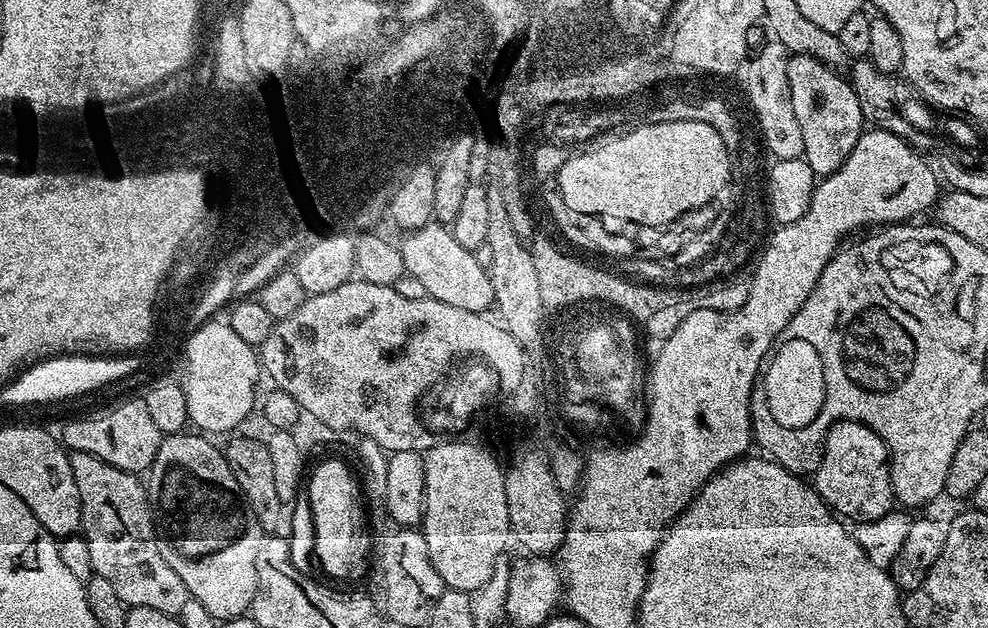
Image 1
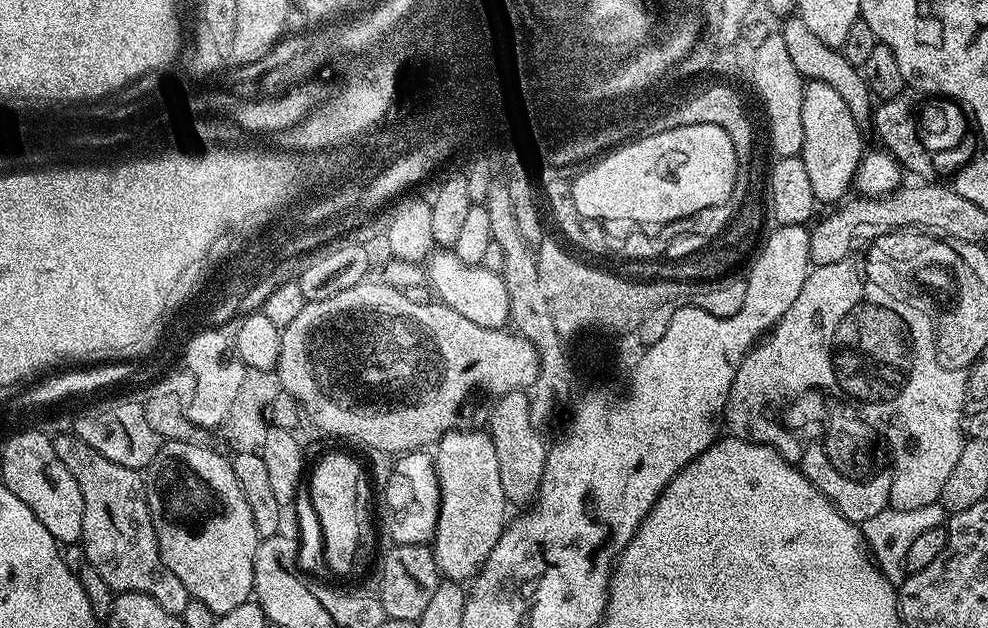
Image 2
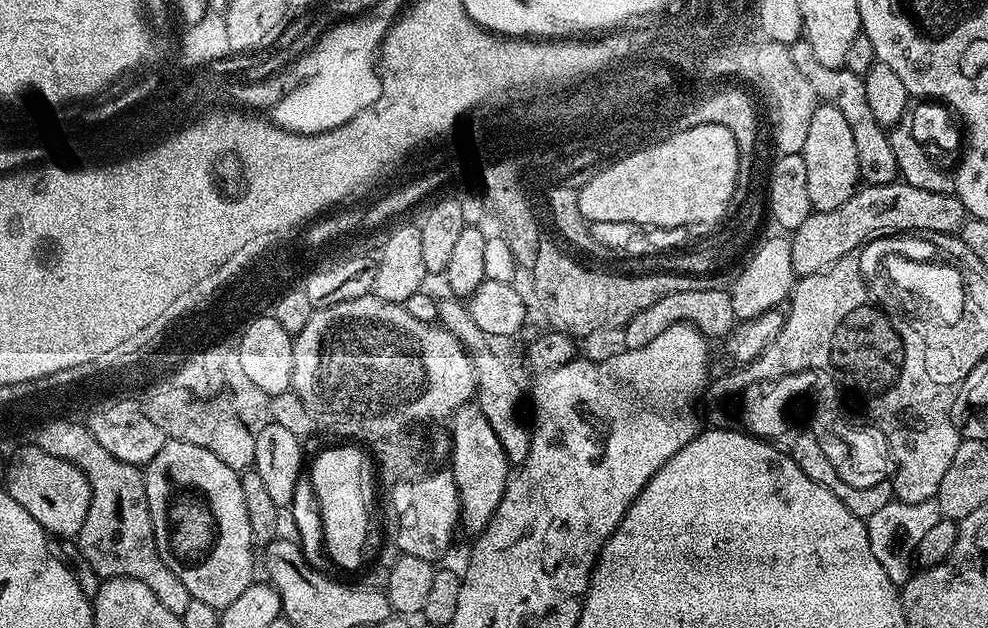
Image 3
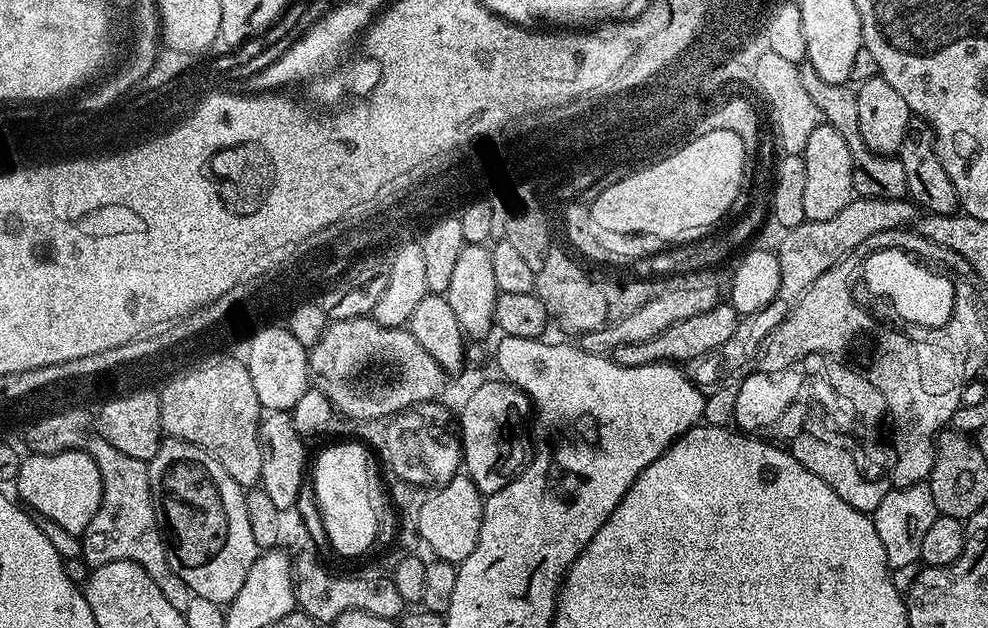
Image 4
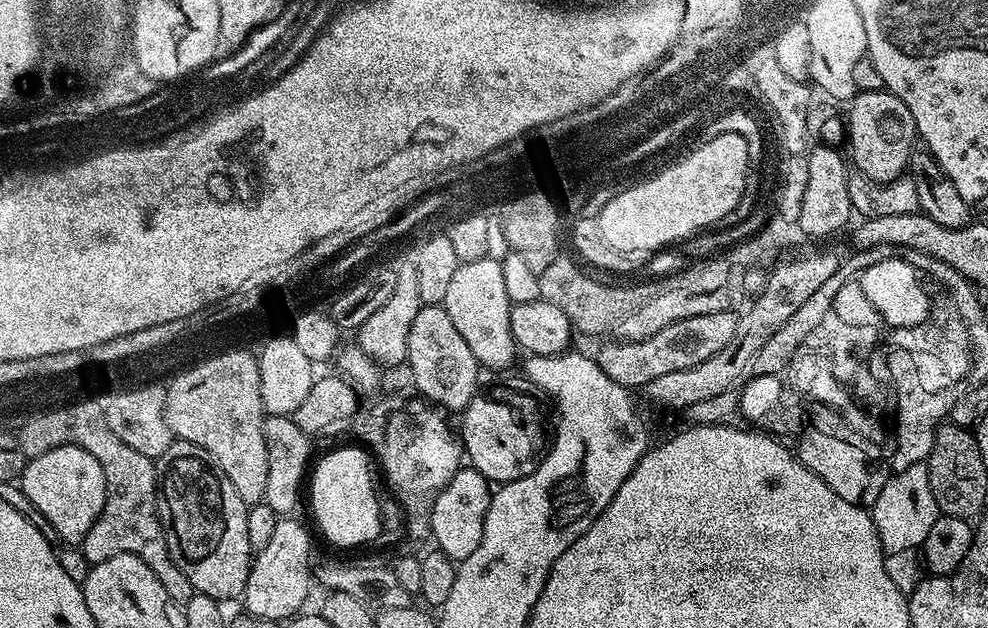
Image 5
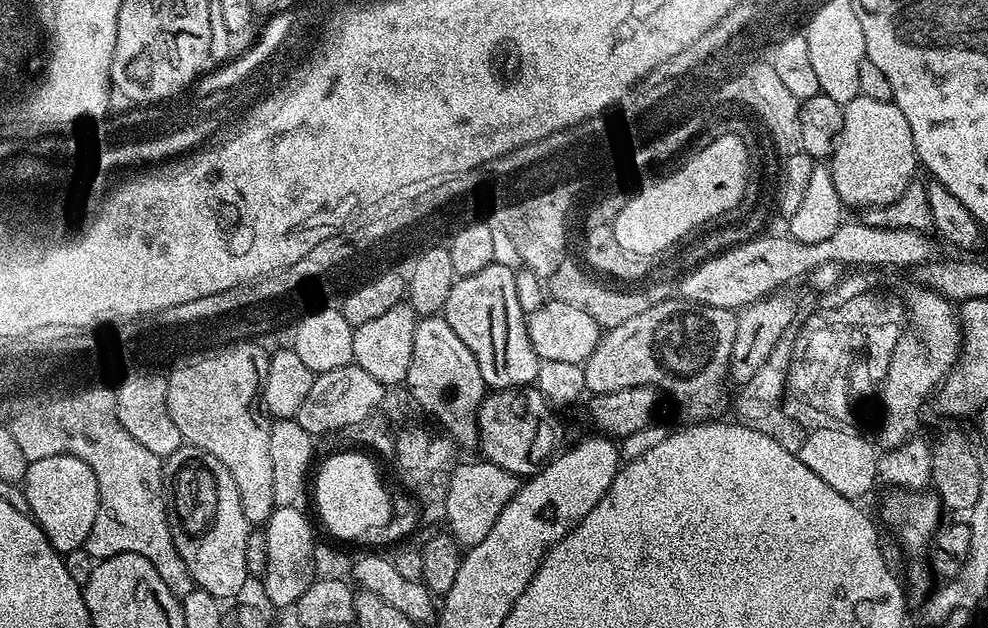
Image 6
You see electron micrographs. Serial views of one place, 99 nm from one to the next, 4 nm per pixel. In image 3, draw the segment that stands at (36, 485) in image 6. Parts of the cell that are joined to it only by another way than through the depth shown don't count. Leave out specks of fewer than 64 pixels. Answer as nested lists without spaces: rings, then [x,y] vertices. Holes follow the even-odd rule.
[[[23,447],[8,464],[6,473],[6,491],[10,498],[14,498],[14,502],[18,502],[34,522],[44,527],[45,532],[59,538],[79,537],[82,522],[86,522],[86,514],[90,510],[92,491],[90,482],[78,466],[62,458],[54,458],[54,454],[46,454],[46,450],[41,448]]]

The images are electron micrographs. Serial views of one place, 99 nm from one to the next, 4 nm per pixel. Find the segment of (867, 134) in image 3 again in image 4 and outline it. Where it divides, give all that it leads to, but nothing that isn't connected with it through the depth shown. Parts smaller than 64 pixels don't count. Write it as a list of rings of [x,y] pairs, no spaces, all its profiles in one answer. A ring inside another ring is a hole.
[[[805,63],[800,68],[802,86],[810,93],[814,106],[818,106],[823,123],[834,126],[838,134],[846,141],[846,147],[852,155],[852,191],[857,197],[866,198],[898,198],[905,199],[908,196],[906,186],[906,170],[902,170],[902,162],[895,156],[880,156],[877,152],[871,152],[862,140],[862,134],[858,128],[858,98],[855,91],[848,84],[835,84],[826,82],[814,70],[814,66]]]

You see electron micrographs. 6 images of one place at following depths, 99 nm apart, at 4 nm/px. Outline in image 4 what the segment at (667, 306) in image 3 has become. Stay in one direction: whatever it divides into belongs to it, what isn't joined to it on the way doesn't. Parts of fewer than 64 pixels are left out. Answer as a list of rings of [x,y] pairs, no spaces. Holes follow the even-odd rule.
[[[721,302],[702,314],[694,314],[692,318],[686,318],[682,322],[662,330],[658,335],[646,342],[634,342],[633,344],[623,344],[613,348],[610,355],[612,359],[617,360],[622,366],[646,366],[647,364],[661,362],[687,362],[690,358],[698,358],[698,354],[706,354],[706,350],[714,350],[718,346],[722,346],[722,342],[726,342],[726,338],[730,338],[730,334],[734,334],[740,318],[740,313],[732,307],[731,303]]]

